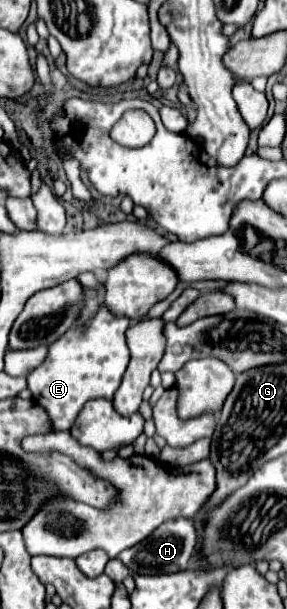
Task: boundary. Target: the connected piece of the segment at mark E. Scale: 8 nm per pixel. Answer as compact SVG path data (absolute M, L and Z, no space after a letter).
M101 306L85 328L67 330L57 342L53 342L45 362L27 376L27 388L49 412L55 430L69 430L87 400L113 398L129 364L129 348L125 344L127 328L129 320L125 316L111 316L111 312Z

